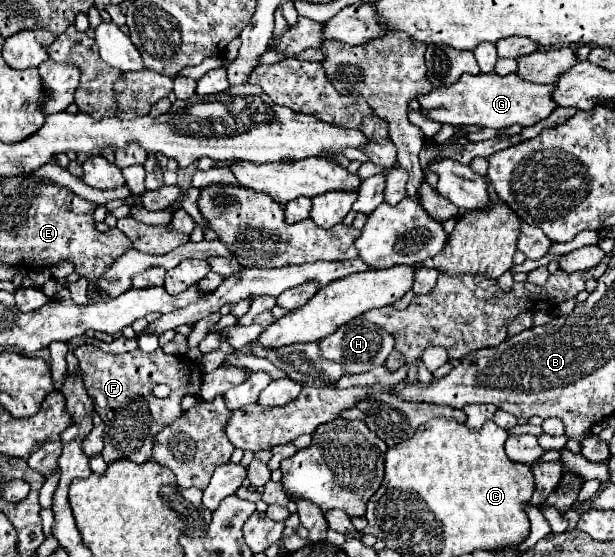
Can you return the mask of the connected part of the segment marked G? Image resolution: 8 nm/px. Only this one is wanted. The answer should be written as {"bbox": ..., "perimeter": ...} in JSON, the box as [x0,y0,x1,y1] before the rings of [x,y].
{"bbox":[418,72,554,128],"perimeter":[[[494,72],[490,74],[462,74],[458,82],[450,86],[434,88],[432,92],[418,96],[420,112],[436,122],[442,124],[478,124],[484,128],[506,128],[512,124],[520,126],[532,126],[540,120],[544,120],[554,108],[554,100],[550,98],[550,84],[534,84],[520,80],[516,74],[498,76]]]}

